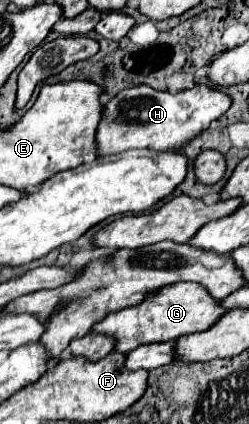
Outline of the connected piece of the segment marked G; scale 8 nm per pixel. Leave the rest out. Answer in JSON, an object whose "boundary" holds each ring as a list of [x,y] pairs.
{"boundary":[[[176,283],[170,287],[164,287],[158,295],[146,299],[144,303],[136,307],[128,307],[116,313],[108,313],[102,321],[98,321],[92,331],[96,333],[108,333],[116,337],[116,351],[128,353],[144,343],[162,343],[162,341],[176,341],[182,335],[190,335],[196,331],[206,331],[224,315],[224,307],[220,307],[220,301],[212,299],[208,291],[204,291],[198,283]]]}

